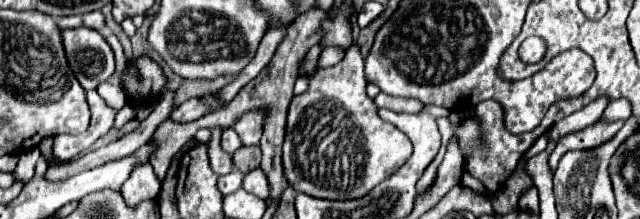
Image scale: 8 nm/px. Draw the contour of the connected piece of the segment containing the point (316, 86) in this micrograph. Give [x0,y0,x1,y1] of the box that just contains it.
[284,45,412,199]

